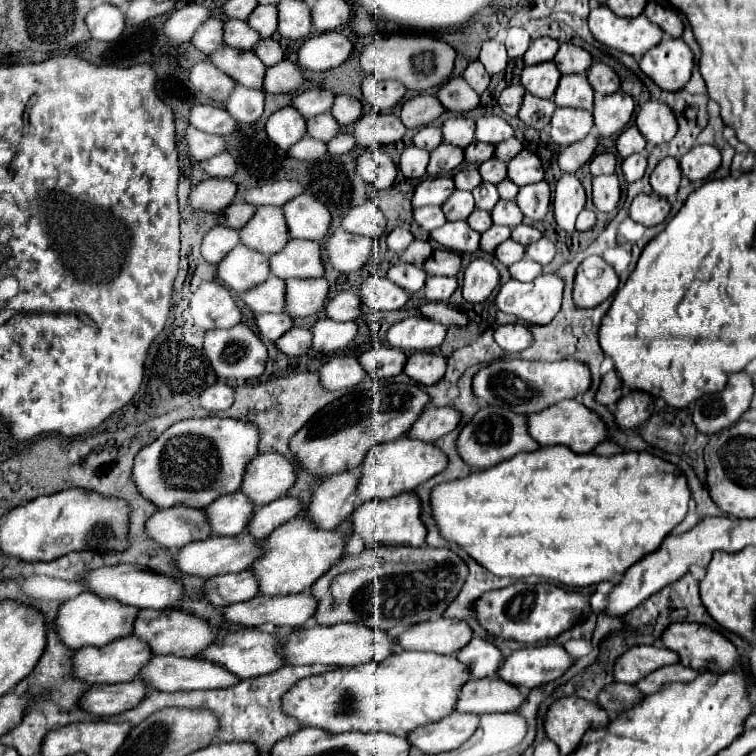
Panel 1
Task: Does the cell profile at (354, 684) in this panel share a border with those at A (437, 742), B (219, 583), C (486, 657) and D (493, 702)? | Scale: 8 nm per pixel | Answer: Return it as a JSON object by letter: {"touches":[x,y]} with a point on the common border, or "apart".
{"A":{"touches":[431,723]},"B":"apart","C":{"touches":[465,664]},"D":{"touches":[459,693]}}

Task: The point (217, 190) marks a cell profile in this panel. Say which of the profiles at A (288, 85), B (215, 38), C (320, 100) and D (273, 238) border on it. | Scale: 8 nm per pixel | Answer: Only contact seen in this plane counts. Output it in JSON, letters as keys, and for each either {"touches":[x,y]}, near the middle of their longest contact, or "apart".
{"A":"apart","B":"apart","C":"apart","D":"apart"}

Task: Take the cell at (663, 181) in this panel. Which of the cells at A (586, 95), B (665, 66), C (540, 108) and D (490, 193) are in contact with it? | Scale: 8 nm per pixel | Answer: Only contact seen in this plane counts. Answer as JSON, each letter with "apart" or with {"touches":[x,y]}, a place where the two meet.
{"A":"apart","B":"apart","C":"apart","D":"apart"}

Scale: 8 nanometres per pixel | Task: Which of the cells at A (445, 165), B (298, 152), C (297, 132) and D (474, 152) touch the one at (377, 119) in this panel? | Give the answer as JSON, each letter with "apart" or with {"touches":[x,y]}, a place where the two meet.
{"A":"apart","B":"apart","C":"apart","D":"apart"}

